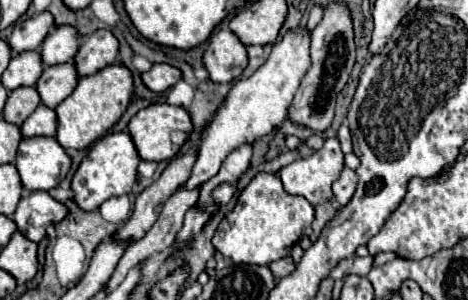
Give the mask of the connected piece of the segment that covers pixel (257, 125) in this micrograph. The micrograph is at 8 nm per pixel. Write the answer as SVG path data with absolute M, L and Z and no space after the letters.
M289 31L279 43L273 43L273 51L269 59L247 79L239 79L233 83L231 91L227 93L223 105L217 109L213 121L207 125L203 141L199 145L197 161L191 169L189 179L181 185L183 189L197 189L215 177L225 163L227 155L245 143L253 143L263 135L269 135L277 125L285 121L287 107L299 87L301 77L309 69L309 31L305 31L303 41L295 41L295 33Z

